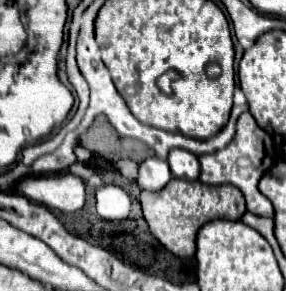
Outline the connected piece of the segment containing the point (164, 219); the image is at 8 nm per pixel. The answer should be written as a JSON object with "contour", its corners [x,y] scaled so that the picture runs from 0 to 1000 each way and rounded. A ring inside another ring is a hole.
{"contour":[[[598,612],[584,639],[556,660],[514,660],[500,653],[486,667],[500,749],[521,770],[521,797],[612,880],[661,887],[682,873],[682,811],[689,790],[752,749],[794,749],[794,756],[836,756],[857,729],[857,680],[850,667],[808,639],[808,632],[773,632],[773,639],[724,639],[696,619],[633,619],[633,612]]]}

